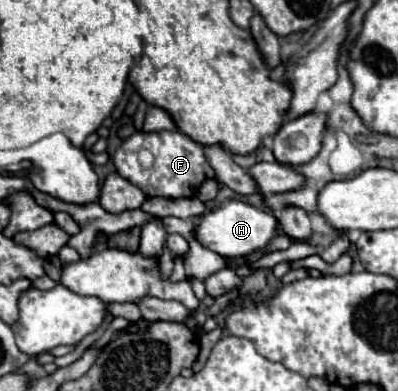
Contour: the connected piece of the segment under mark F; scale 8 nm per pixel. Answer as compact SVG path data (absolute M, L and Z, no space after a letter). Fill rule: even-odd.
M136 131L114 155L116 171L128 179L130 183L138 185L146 197L166 197L166 199L180 199L180 197L196 197L200 185L208 179L214 179L214 169L210 167L204 147L184 135L182 131L158 131L158 133L144 133ZM140 151L150 151L154 155L154 163L150 167L142 167L138 161Z

